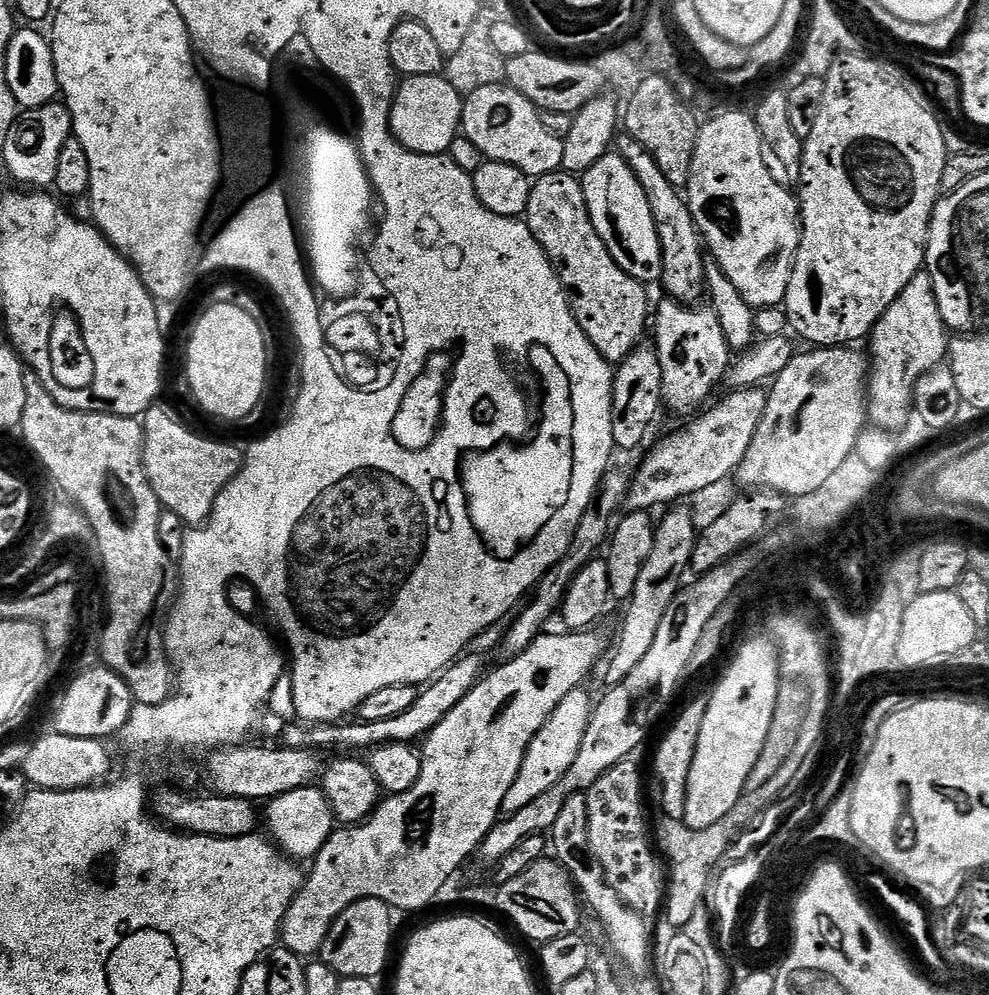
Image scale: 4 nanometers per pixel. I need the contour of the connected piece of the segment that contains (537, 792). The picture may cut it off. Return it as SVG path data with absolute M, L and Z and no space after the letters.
M573 694L562 698L558 710L550 714L546 726L538 730L534 742L526 750L526 758L522 762L522 770L518 770L518 778L514 778L514 786L506 793L503 811L505 813L522 810L534 798L540 797L545 790L550 790L558 778L562 778L574 766L574 758L578 758L578 750L582 746L582 738L588 729L588 723L592 717L594 701L588 696Z

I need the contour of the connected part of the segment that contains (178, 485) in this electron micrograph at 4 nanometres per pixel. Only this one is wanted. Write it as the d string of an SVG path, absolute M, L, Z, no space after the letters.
M153 404L142 417L146 478L161 505L178 519L185 520L185 525L207 524L212 519L216 499L243 468L245 453L232 444L191 432L176 417L174 409L162 405Z

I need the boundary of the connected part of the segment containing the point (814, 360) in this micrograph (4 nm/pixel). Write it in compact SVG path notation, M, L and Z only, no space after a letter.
M852 346L816 348L793 355L785 368L771 381L766 410L754 434L754 442L742 458L734 477L744 490L771 490L785 498L812 494L835 472L849 463L855 444L866 428L866 385L870 360Z

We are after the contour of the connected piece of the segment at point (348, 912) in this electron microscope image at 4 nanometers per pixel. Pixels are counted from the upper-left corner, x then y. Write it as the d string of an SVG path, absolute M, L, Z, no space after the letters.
M374 898L346 906L330 926L326 942L319 950L319 959L341 978L380 978L388 964L388 951L392 948L392 916L393 909L386 902Z

